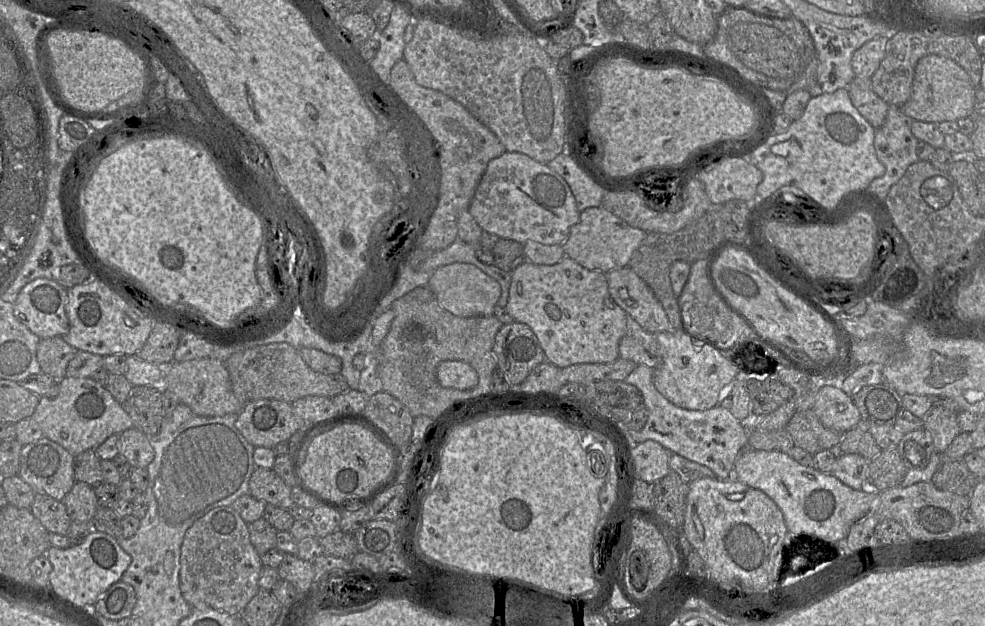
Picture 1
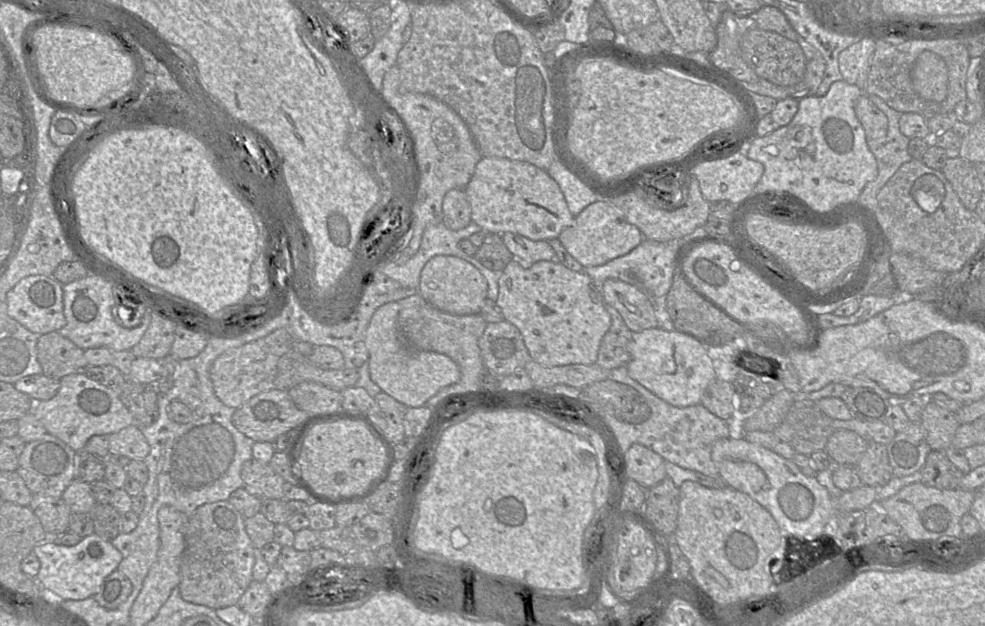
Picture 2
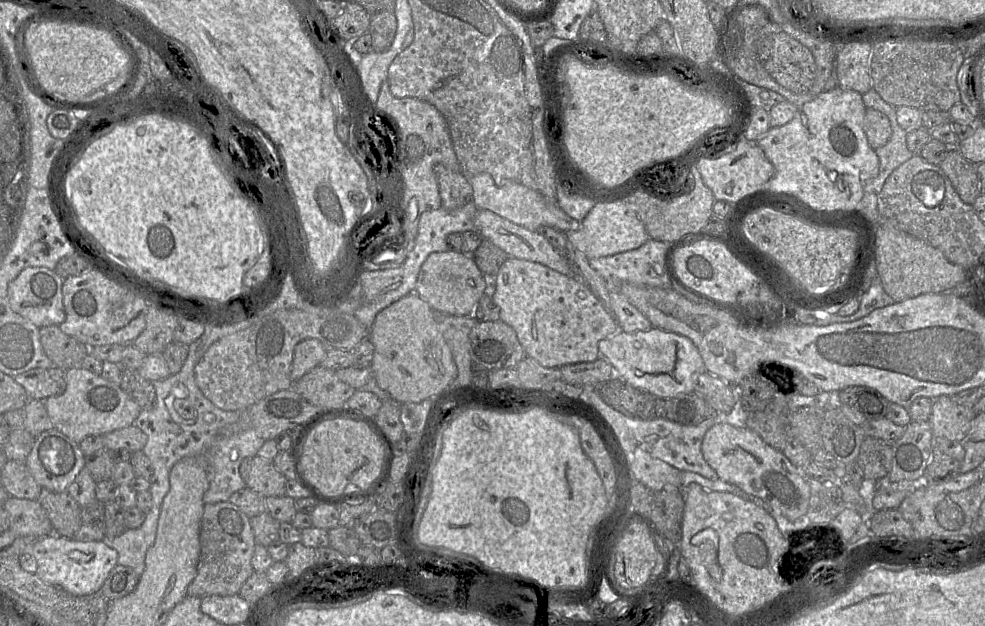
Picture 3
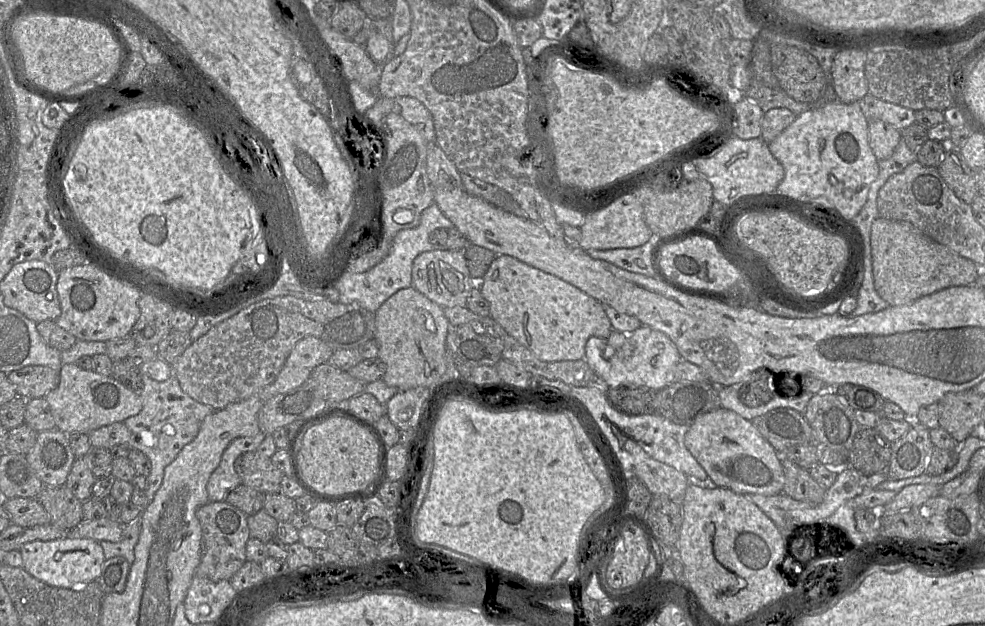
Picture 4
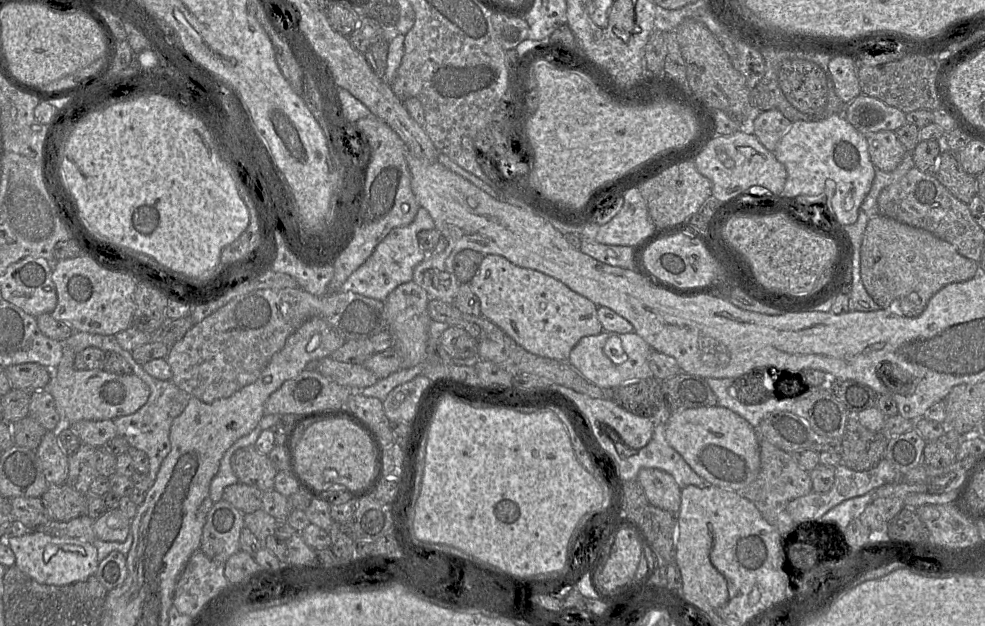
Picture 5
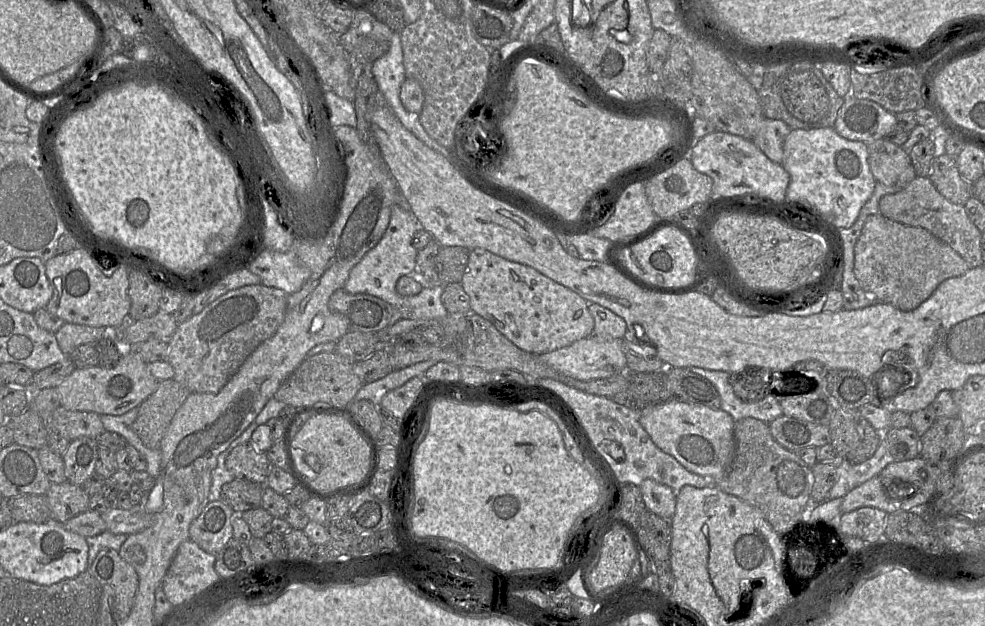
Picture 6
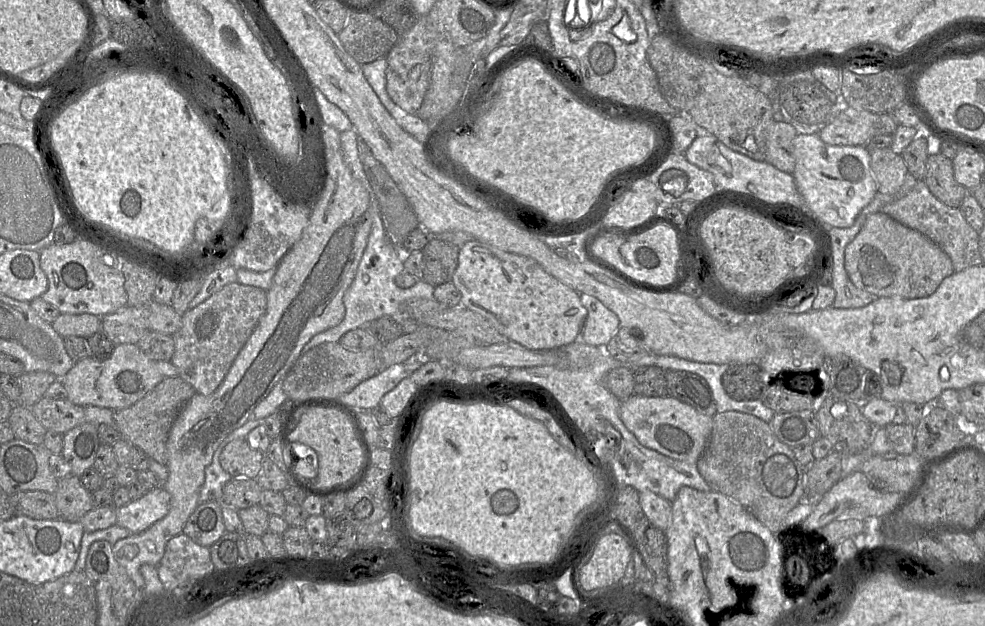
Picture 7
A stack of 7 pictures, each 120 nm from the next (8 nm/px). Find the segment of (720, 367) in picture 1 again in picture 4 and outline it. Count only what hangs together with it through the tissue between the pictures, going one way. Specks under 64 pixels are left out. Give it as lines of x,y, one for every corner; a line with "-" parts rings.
640,326
633,332
612,329
606,337
591,337
586,343
584,356
584,360
605,386
647,386
654,390
660,390
675,381
674,366
681,359
672,340
665,333
649,326

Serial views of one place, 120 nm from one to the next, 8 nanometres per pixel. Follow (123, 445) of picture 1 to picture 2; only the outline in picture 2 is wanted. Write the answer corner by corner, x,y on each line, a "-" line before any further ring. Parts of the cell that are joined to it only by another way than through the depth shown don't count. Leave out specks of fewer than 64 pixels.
134,425
109,435
109,454
120,454
130,460
144,460
149,450
150,447
146,438
140,429

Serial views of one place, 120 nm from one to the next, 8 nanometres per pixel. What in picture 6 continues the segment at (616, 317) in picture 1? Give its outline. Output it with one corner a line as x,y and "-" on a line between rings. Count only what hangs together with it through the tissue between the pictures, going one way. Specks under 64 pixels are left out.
486,249
470,250
461,285
469,296
471,312
491,322
515,346
528,353
552,352
593,334
594,319
588,301
534,268

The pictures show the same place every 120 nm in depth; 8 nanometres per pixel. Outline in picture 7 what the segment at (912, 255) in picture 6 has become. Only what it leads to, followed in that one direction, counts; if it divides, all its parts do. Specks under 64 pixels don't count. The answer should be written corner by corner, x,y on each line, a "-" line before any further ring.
882,212
867,216
855,238
846,246
844,267
851,282
875,297
923,298
931,295
944,278
954,273
949,256
933,241

